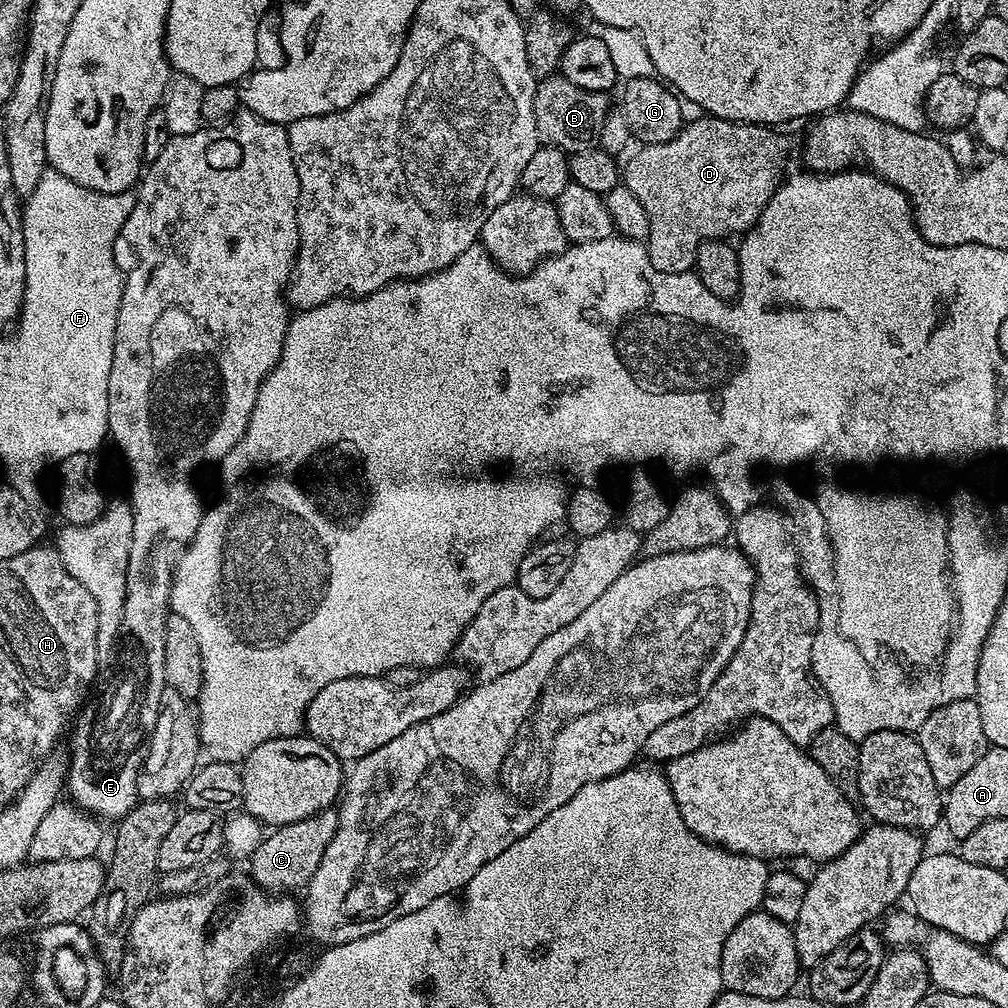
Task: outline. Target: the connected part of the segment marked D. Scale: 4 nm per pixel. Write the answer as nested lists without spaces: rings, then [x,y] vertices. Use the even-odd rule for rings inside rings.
[[[707,114],[701,115],[701,120],[689,119],[681,127],[680,133],[674,139],[668,140],[665,144],[645,144],[639,150],[637,156],[632,156],[628,160],[628,165],[623,165],[622,182],[627,188],[635,194],[638,202],[646,206],[646,218],[650,218],[650,234],[646,241],[648,257],[650,262],[656,267],[658,272],[686,272],[695,265],[696,251],[701,244],[705,242],[716,242],[721,238],[732,238],[735,232],[739,234],[747,233],[755,229],[757,220],[760,219],[762,210],[770,202],[770,198],[776,193],[778,185],[781,183],[780,176],[780,144],[776,141],[776,136],[771,127],[761,126],[758,124],[738,124],[735,120],[723,120],[717,116]]]

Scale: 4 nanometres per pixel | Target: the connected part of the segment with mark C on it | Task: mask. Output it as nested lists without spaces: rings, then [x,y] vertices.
[[[335,807],[323,808],[310,818],[302,818],[293,824],[281,824],[268,837],[261,839],[252,855],[250,875],[256,885],[269,894],[292,894],[295,888],[307,889],[310,878],[314,878],[314,870],[318,870],[318,862],[322,862],[322,854],[326,854],[326,846],[330,846],[330,838],[338,830],[339,811]]]

